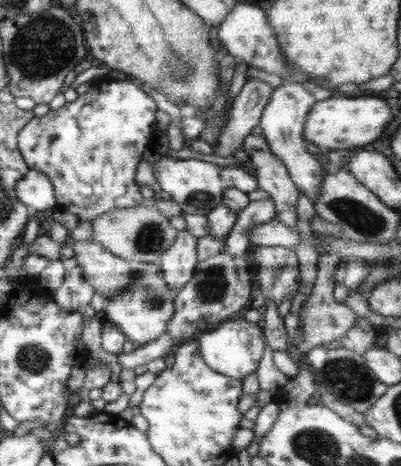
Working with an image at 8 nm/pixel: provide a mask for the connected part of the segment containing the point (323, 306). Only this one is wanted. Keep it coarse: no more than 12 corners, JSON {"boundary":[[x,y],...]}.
{"boundary":[[320,250],[318,278],[299,313],[304,356],[341,340],[359,317],[336,302],[333,274],[342,261]]}

